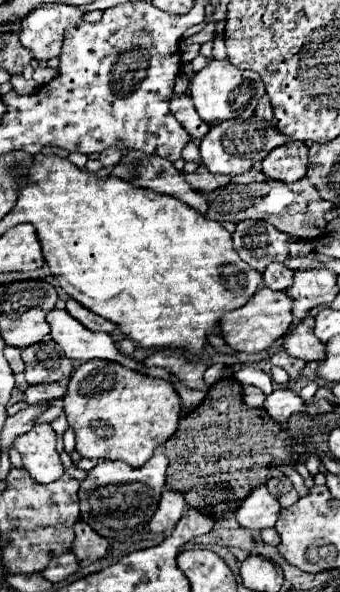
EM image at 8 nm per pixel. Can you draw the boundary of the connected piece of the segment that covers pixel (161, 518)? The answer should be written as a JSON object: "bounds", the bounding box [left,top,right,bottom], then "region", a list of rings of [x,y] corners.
{"bounds":[149,489,187,533],"region":[[[165,489],[160,496],[157,511],[149,523],[149,529],[153,533],[171,531],[177,525],[177,521],[183,517],[185,509],[187,509],[187,505],[183,501],[183,495],[177,491]]]}

